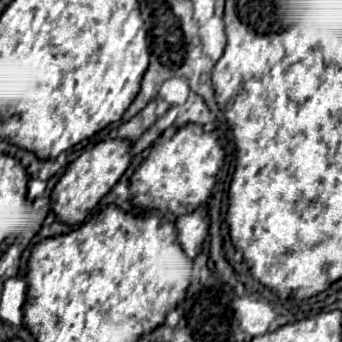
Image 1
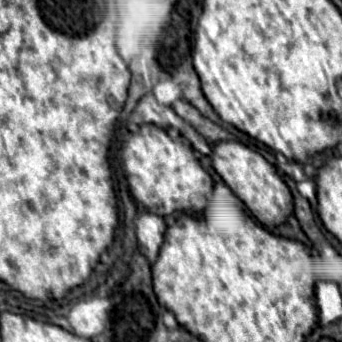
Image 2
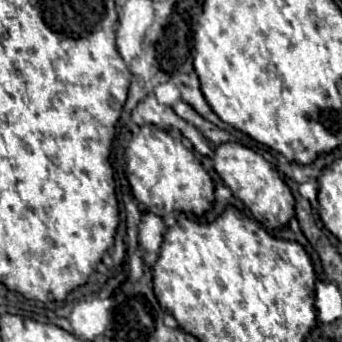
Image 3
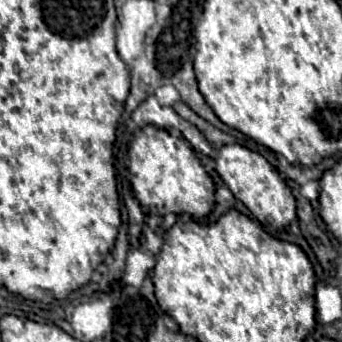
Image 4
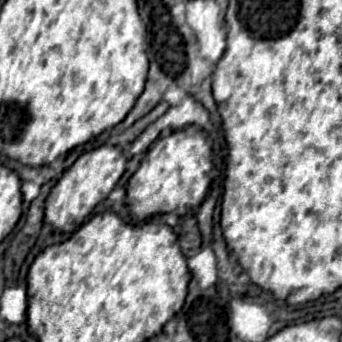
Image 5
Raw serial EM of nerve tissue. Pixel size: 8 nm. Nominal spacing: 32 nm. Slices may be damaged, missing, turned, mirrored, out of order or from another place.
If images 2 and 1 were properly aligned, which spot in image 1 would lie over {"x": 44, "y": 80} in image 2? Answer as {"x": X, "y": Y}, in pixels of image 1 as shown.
{"x": 297, "y": 80}

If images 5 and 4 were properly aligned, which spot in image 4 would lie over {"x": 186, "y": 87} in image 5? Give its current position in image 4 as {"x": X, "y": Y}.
{"x": 155, "y": 87}

